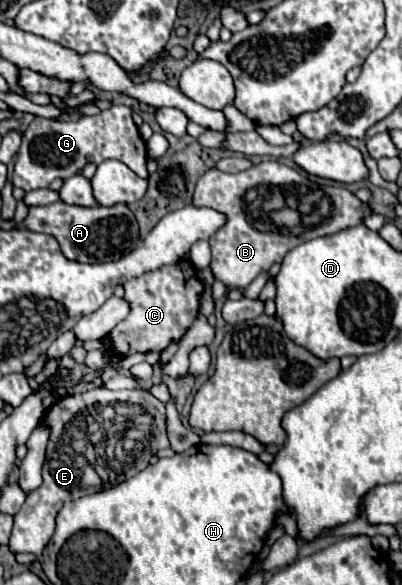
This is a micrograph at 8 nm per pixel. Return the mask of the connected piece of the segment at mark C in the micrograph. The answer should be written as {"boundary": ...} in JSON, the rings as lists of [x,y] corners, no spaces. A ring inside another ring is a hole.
{"boundary":[[[181,260],[173,266],[161,266],[153,272],[145,272],[137,278],[125,280],[125,302],[129,302],[129,316],[121,320],[105,338],[109,340],[109,348],[105,356],[117,354],[121,358],[137,354],[137,352],[161,352],[169,344],[179,342],[185,332],[191,328],[199,314],[201,294],[205,290],[203,282],[197,276],[197,270],[191,262]]]}

